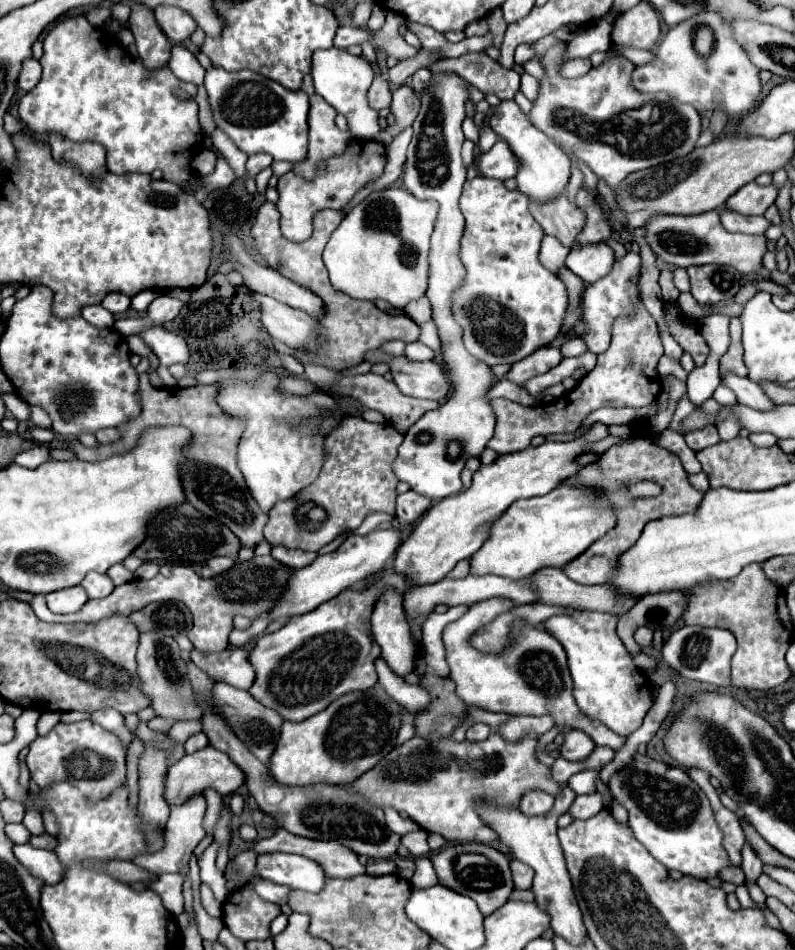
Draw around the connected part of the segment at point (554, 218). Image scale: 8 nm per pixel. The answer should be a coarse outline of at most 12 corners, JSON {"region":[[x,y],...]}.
{"region":[[566,195],[552,205],[530,203],[546,235],[566,247],[586,219]]}

